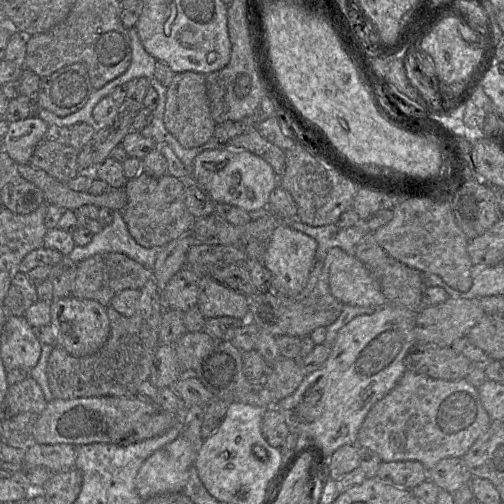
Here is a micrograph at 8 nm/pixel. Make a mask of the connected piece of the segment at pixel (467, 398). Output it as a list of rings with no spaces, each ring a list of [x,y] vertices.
[[[406,370],[396,386],[367,413],[357,435],[357,445],[375,452],[382,462],[418,461],[431,470],[441,459],[462,458],[489,428],[492,420],[483,408],[477,388],[465,378],[446,381]]]

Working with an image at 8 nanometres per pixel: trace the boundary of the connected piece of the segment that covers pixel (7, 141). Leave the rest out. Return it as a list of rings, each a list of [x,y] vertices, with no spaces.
[[[32,114],[28,118],[10,122],[2,138],[3,151],[18,164],[29,164],[35,147],[46,137],[49,124]]]

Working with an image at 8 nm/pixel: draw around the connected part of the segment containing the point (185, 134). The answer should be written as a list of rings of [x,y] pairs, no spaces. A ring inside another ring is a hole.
[[[194,71],[175,73],[167,87],[164,125],[184,148],[202,146],[214,137],[216,122],[210,112],[205,74]]]

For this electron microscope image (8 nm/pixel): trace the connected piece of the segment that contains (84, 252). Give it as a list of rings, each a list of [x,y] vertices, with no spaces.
[[[116,211],[111,224],[105,226],[86,246],[75,245],[68,255],[76,264],[96,254],[105,252],[123,253],[152,270],[162,248],[145,248],[130,235],[122,212]]]

